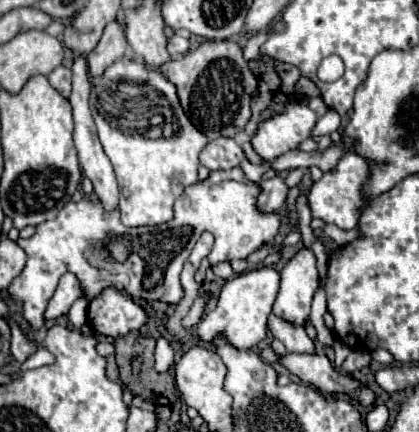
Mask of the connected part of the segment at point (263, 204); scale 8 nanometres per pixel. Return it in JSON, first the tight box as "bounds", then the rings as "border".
{"bounds":[258,174,288,212],"border":[[[276,174],[270,180],[262,180],[260,186],[262,186],[262,192],[258,196],[258,208],[262,212],[274,212],[274,210],[284,208],[286,196],[288,196],[288,186],[280,174]]]}

